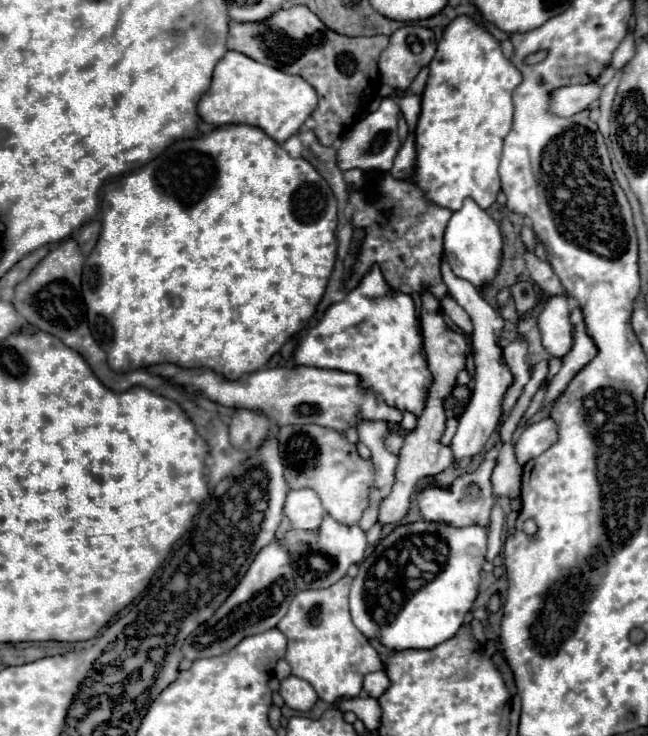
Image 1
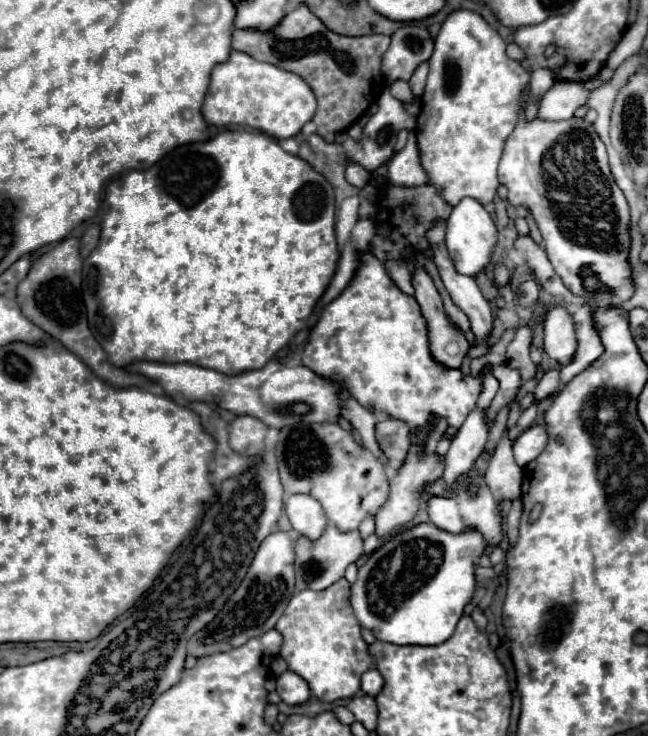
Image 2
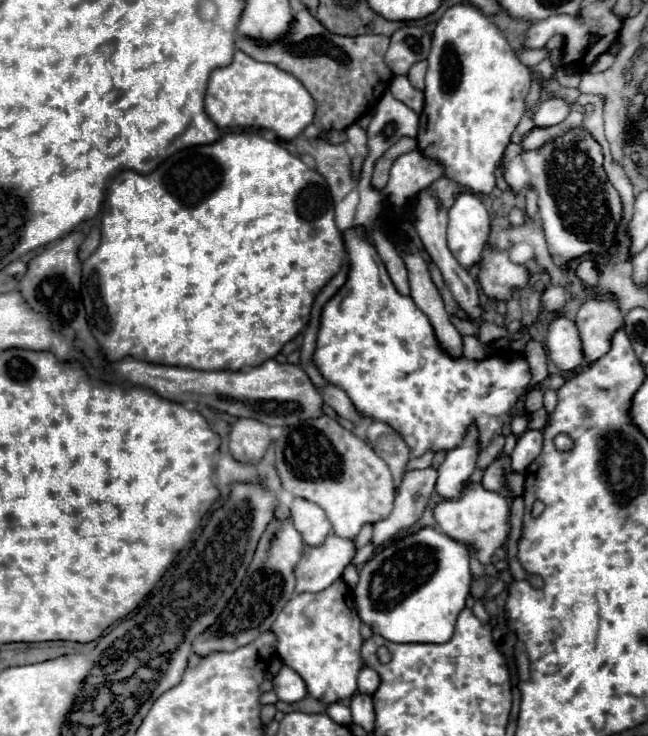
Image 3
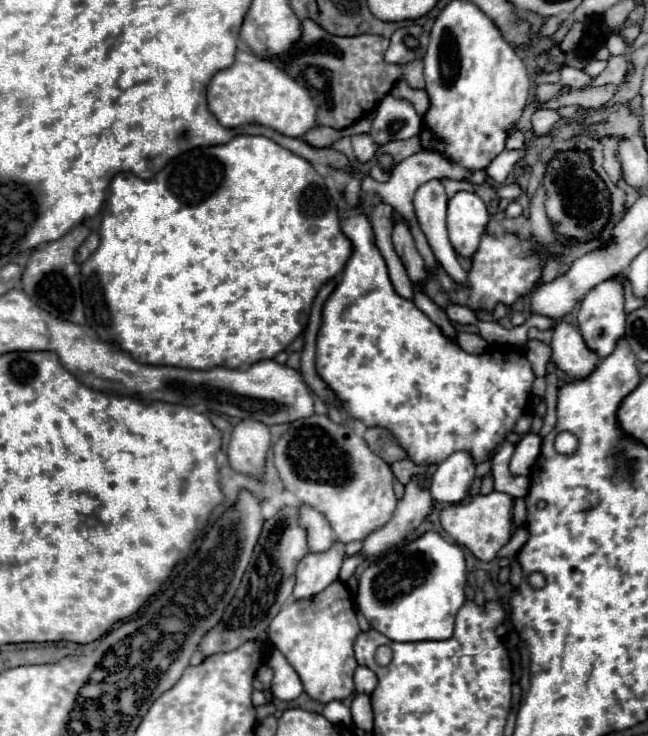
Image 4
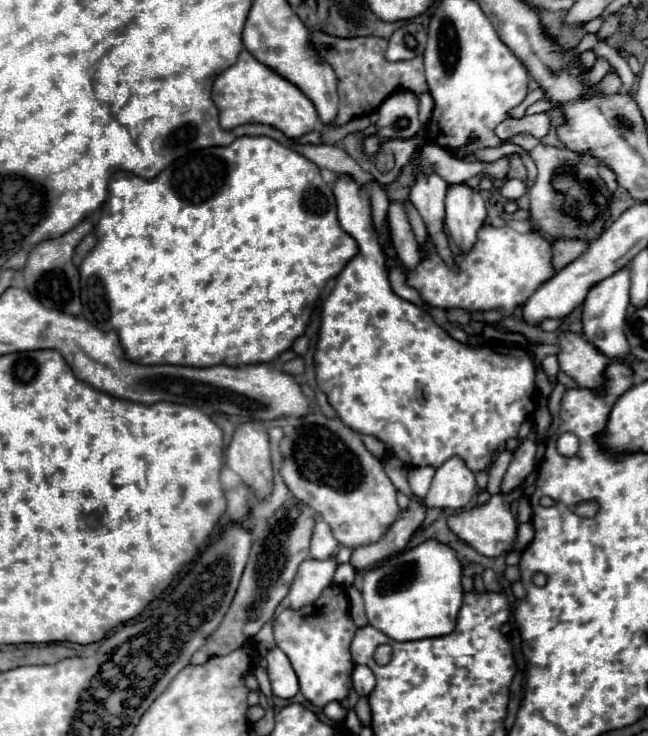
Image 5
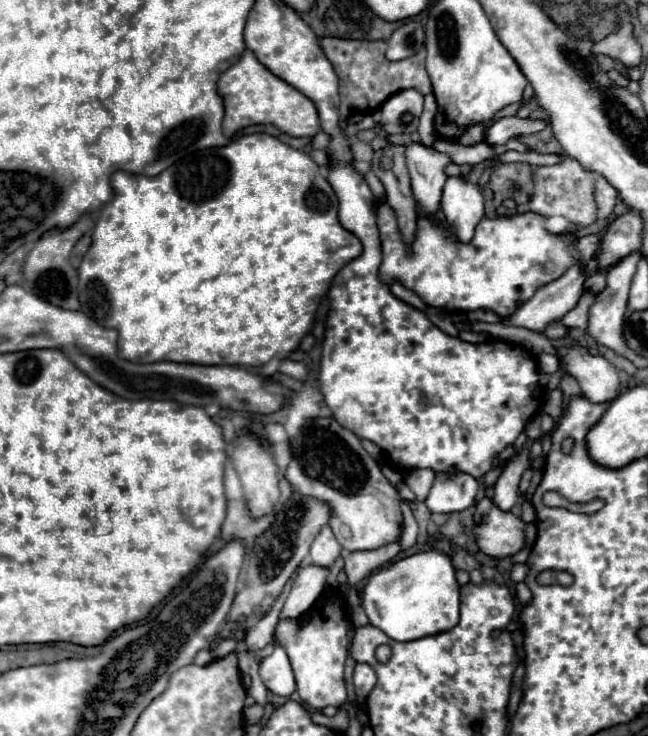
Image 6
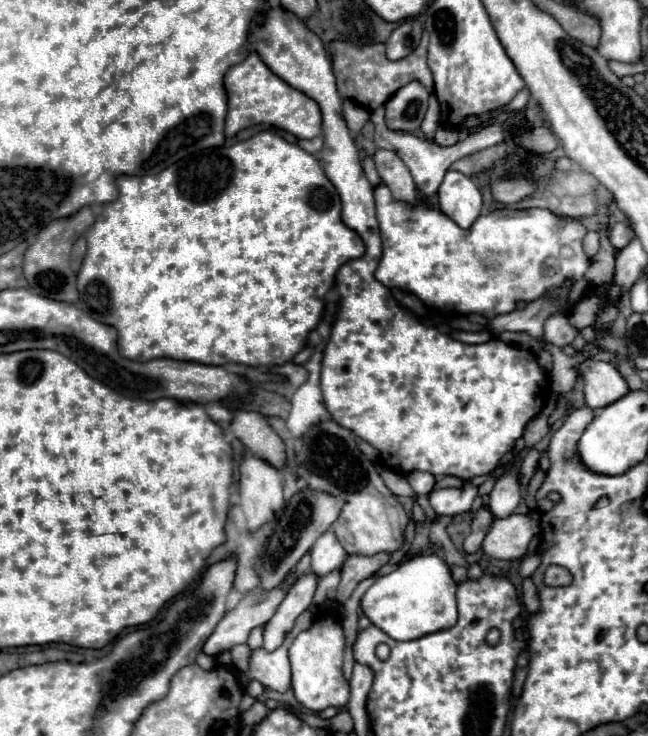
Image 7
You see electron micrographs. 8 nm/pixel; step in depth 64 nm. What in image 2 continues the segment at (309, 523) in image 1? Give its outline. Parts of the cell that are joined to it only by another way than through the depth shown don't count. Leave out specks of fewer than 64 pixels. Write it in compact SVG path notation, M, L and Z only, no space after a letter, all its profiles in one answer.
M292 494L286 500L286 514L290 518L292 528L298 534L308 536L310 540L320 538L320 534L328 522L322 504L316 498L304 496L304 494Z

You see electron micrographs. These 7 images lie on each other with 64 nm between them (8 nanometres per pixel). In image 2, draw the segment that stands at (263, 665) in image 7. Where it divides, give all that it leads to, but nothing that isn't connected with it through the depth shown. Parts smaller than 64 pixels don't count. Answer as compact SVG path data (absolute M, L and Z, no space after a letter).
M290 670L284 672L284 674L276 680L276 684L278 684L276 690L278 690L280 698L282 698L286 704L290 704L290 706L306 704L306 702L310 700L310 696L312 696L308 682L306 682L304 678L300 678L298 674L290 672Z

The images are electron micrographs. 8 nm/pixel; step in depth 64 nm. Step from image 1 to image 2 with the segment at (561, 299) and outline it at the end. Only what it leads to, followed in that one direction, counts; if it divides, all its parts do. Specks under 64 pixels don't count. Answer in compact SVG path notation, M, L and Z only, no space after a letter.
M556 304L544 314L544 350L558 364L568 364L576 350L576 336L570 312Z

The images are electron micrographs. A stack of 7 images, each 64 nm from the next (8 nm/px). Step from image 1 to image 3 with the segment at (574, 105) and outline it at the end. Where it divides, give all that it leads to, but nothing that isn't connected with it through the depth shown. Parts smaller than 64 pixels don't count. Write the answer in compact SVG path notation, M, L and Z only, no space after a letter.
M550 94L550 96L538 106L538 110L536 110L536 116L534 116L536 126L544 128L544 126L560 124L562 120L568 118L570 106L572 106L572 102L568 102L564 96Z

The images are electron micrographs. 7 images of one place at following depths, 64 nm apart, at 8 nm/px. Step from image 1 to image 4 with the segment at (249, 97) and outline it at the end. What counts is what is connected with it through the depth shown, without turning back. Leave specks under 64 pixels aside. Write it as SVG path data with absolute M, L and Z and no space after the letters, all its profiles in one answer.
M238 50L230 68L216 72L210 80L208 108L224 128L260 124L284 136L298 138L316 126L316 102L310 98L306 86L286 74L278 64L244 50Z

